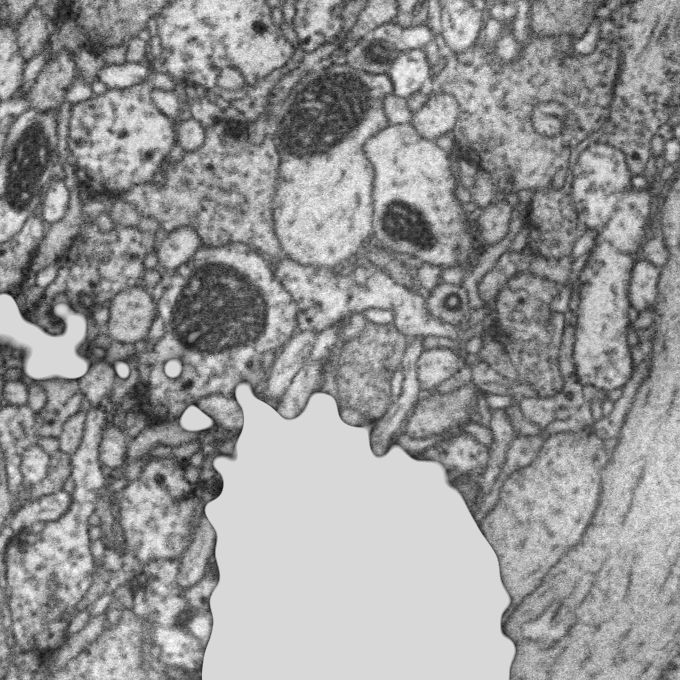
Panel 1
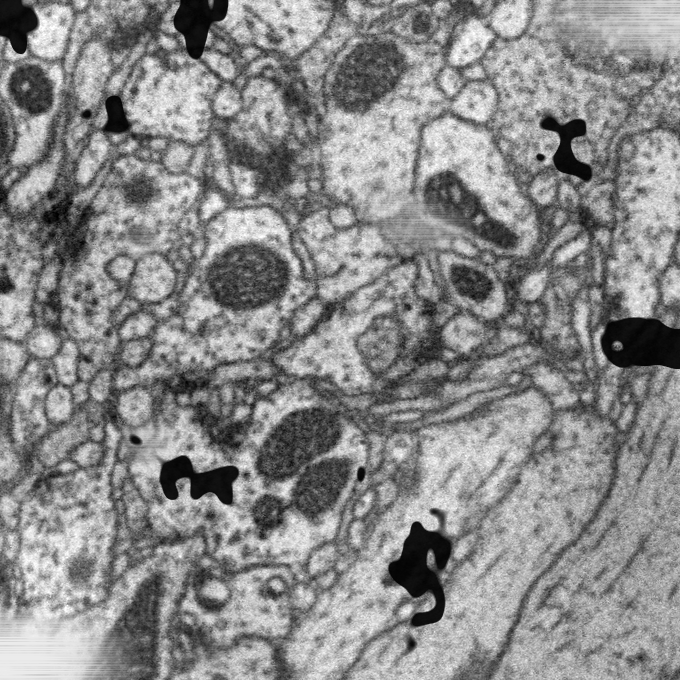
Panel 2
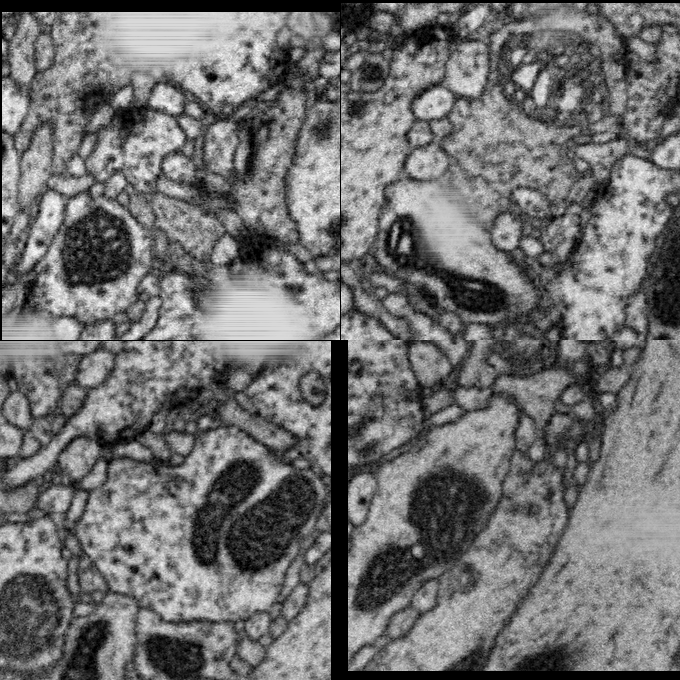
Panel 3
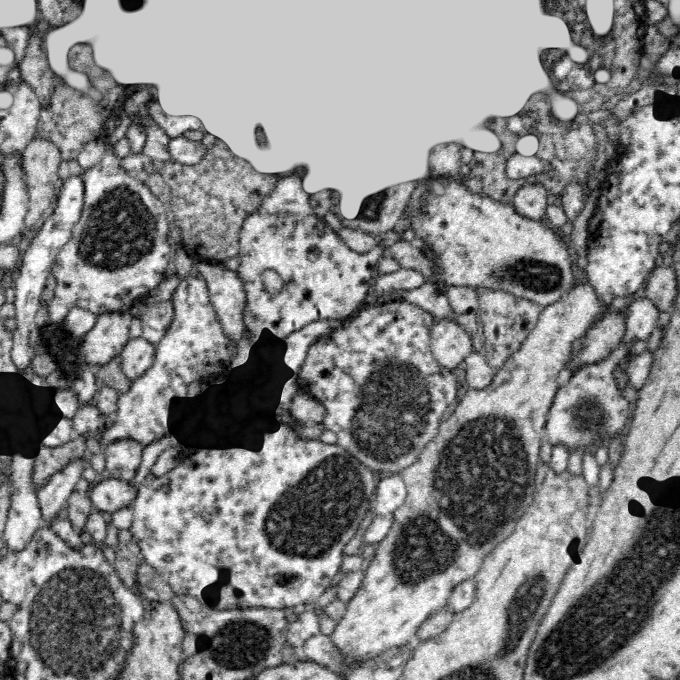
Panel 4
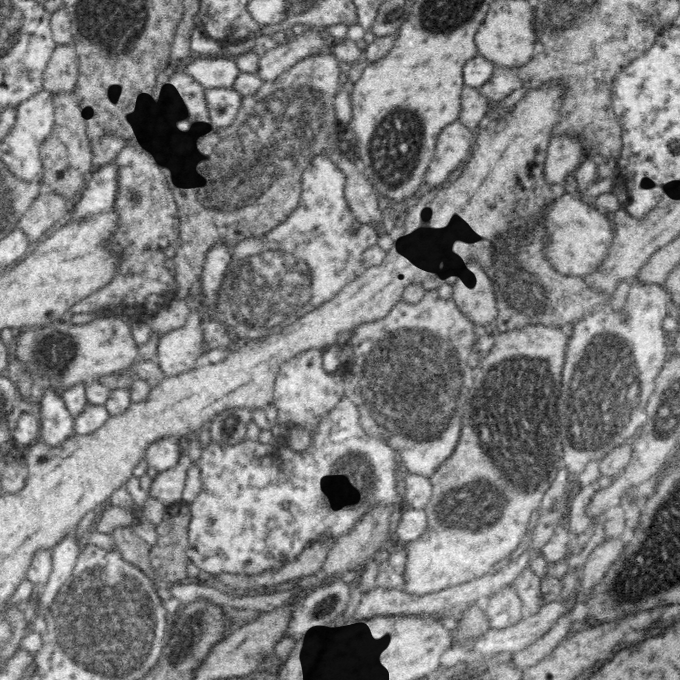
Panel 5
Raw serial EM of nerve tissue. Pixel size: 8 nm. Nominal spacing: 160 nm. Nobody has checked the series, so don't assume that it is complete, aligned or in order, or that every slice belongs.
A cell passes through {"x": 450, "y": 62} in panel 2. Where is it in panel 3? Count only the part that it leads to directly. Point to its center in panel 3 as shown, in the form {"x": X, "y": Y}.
{"x": 433, "y": 104}

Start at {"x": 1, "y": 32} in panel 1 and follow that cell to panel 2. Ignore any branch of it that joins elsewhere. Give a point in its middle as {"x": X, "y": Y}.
{"x": 46, "y": 26}

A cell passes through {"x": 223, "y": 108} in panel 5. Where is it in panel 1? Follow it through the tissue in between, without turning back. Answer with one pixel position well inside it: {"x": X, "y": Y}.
{"x": 120, "y": 139}

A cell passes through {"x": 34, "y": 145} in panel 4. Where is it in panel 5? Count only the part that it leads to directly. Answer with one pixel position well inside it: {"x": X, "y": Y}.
{"x": 49, "y": 207}

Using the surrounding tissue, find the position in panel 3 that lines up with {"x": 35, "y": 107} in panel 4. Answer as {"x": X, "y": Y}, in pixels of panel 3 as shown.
{"x": 26, "y": 116}

